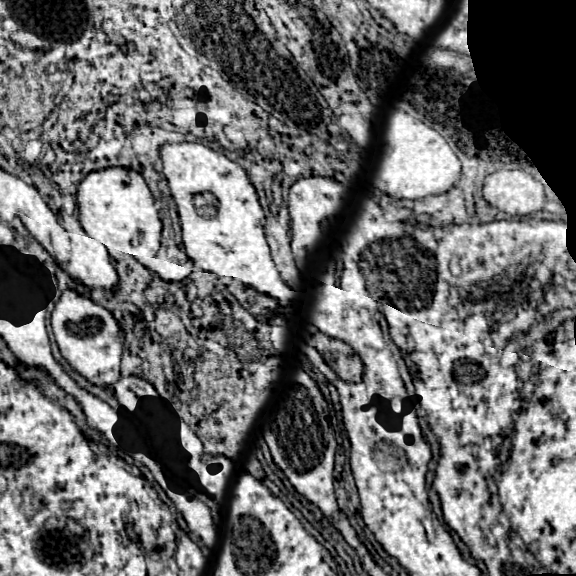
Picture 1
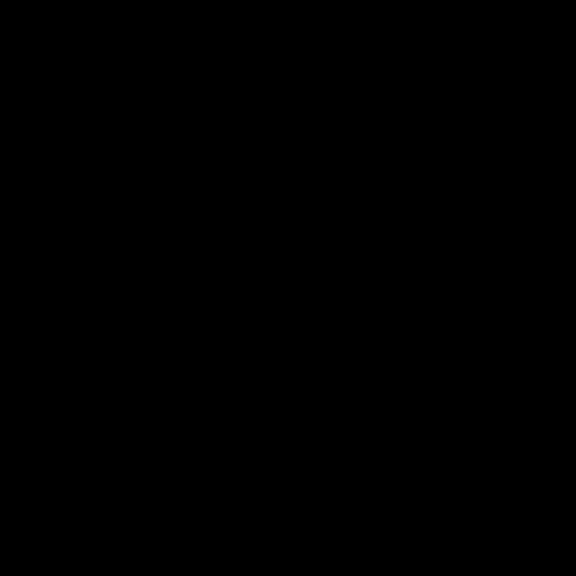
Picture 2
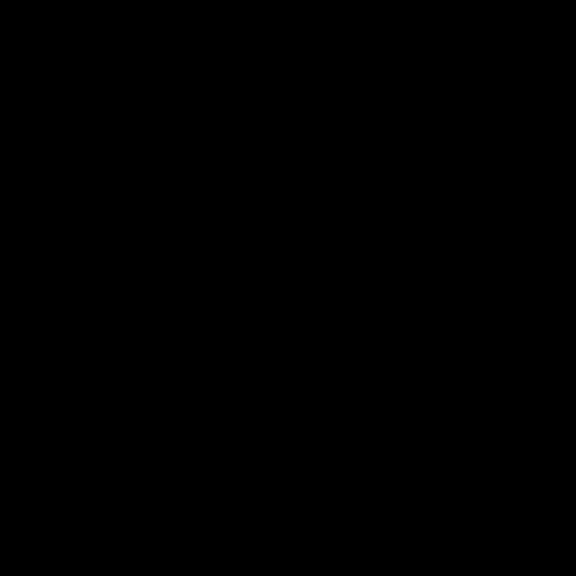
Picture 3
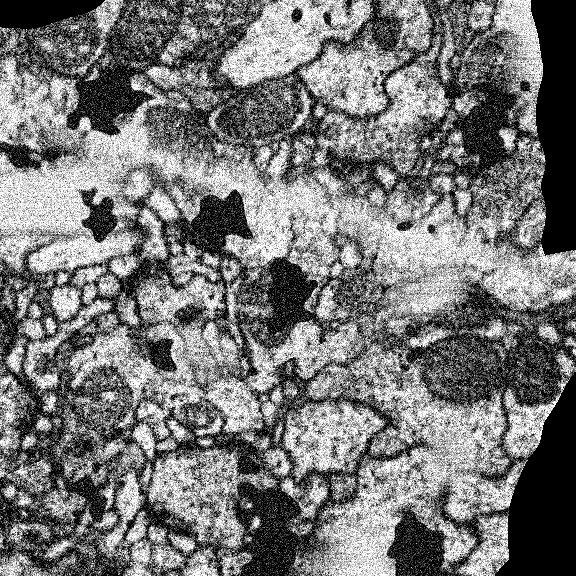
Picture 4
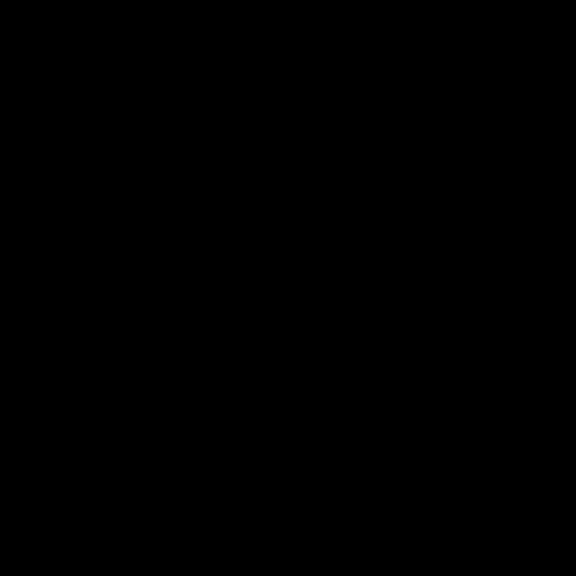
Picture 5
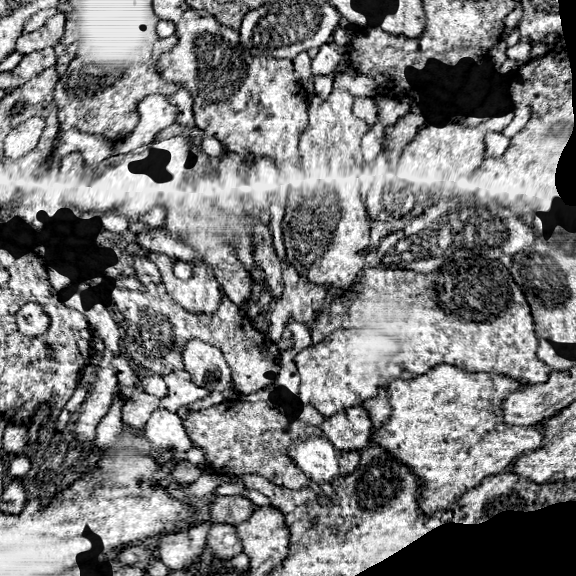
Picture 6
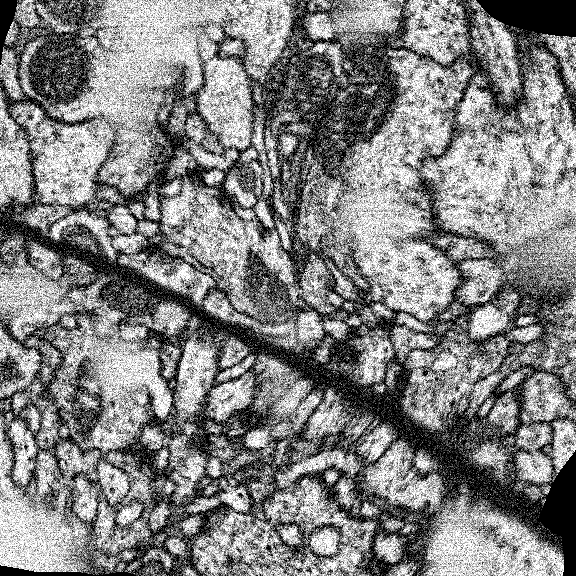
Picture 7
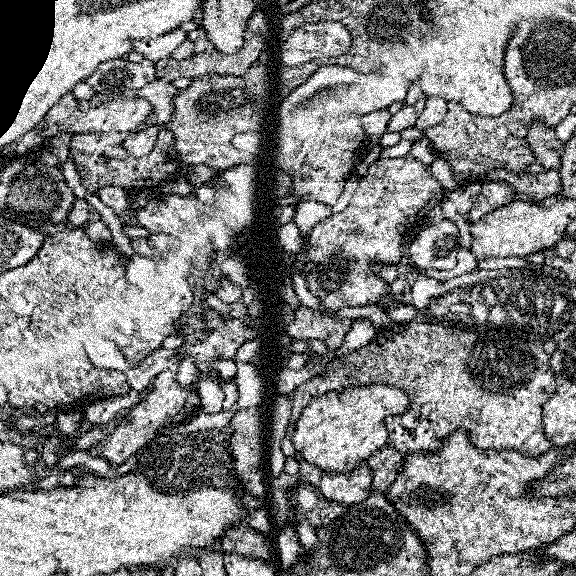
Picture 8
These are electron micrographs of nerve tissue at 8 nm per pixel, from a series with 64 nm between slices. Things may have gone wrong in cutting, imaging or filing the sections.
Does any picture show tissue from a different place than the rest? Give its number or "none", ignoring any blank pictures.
1

